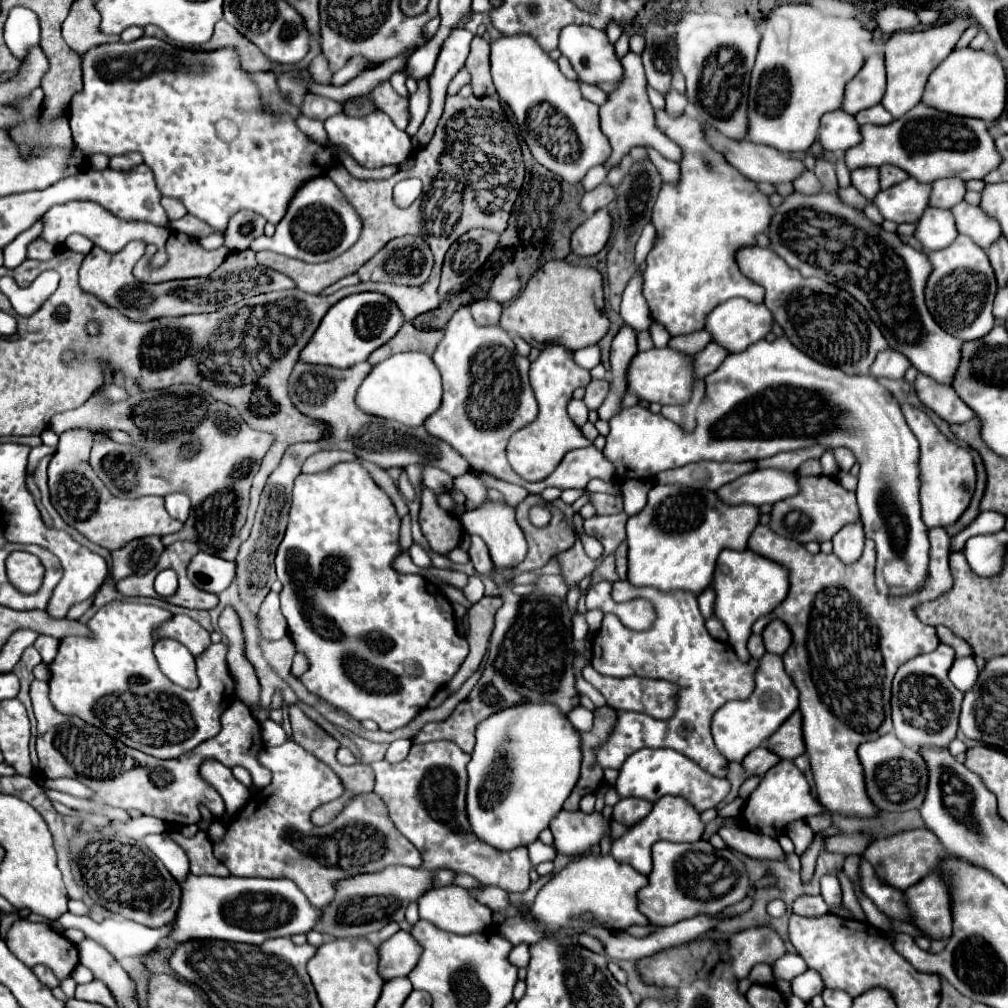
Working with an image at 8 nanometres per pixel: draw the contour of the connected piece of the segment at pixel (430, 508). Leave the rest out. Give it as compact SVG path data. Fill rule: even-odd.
M422 489L420 501L420 527L424 537L436 553L448 555L448 551L452 551L462 537L462 525L458 517L450 511L444 511L436 501L436 493L430 489Z

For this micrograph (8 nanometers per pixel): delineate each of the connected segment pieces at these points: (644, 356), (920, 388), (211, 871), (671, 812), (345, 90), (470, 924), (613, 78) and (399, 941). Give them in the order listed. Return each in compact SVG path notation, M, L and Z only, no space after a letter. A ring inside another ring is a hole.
M650 349L644 353L638 353L632 359L632 365L628 369L628 391L636 393L642 401L656 401L660 405L680 405L684 407L692 397L692 387L696 381L694 373L694 357L686 353L678 353L676 349Z
M918 373L916 377L916 393L918 399L930 407L934 413L938 413L944 421L952 423L966 423L970 419L974 419L974 411L958 397L958 393L954 393L954 389L950 385L938 385L934 383L934 379Z
M174 831L172 839L178 841L178 845L182 845L186 851L190 859L190 871L194 875L230 876L229 870L212 855L212 841L208 839L206 831L198 831L194 837L184 837Z
M666 795L654 803L654 809L650 811L648 817L644 817L636 825L632 825L626 835L622 835L620 839L616 839L612 843L610 855L618 863L632 865L636 871L650 875L650 871L652 871L650 849L656 841L664 839L664 841L672 841L672 843L692 843L692 841L698 841L702 837L702 833L704 833L704 823L700 819L700 811L696 811L694 805L690 805L690 801L686 801L684 797Z
M398 55L394 59L388 59L368 71L364 71L362 75L358 75L356 79L348 81L346 85L342 87L334 87L334 85L320 85L320 83L312 83L310 89L312 93L320 93L320 95L326 95L334 101L340 101L344 103L344 99L350 99L350 97L356 97L356 95L368 95L372 93L380 83L384 83L394 71L400 71L406 67L406 61L408 61L410 55Z
M458 885L432 887L418 899L418 905L420 919L434 921L434 925L450 933L474 933L488 929L492 923L492 909Z
M568 25L560 33L558 49L562 51L564 57L570 59L570 63L582 83L596 85L598 89L602 89L606 93L612 93L620 85L620 81L624 77L624 69L622 69L620 57L614 51L614 45L608 41L604 31L594 29L590 25Z
M398 931L380 945L380 973L382 977L394 979L408 975L422 953L422 945L408 931Z

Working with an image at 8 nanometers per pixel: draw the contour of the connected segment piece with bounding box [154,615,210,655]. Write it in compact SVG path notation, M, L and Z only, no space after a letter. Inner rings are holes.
M174 615L170 621L156 627L154 641L160 639L176 639L186 645L192 655L200 655L210 645L210 633L188 615Z

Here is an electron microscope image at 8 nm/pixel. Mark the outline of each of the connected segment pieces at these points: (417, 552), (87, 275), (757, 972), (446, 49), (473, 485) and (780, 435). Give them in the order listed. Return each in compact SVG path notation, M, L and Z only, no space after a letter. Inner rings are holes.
M414 543L412 547L410 547L410 557L412 557L412 561L414 561L414 565L416 567L420 567L420 569L432 569L432 561L430 561L430 555L418 545L418 543Z
M130 241L120 253L104 253L102 249L92 247L80 267L80 287L88 293L98 295L98 299L106 301L108 305L118 307L126 317L134 321L150 321L154 317L180 317L188 313L210 313L226 305L234 305L252 295L296 287L290 277L260 265L256 261L256 253L250 249L230 253L210 277L176 279L158 285L144 285L132 275L132 269L136 261L144 255L144 249L144 241Z
M756 965L756 967L750 971L750 975L740 981L738 989L740 989L740 993L746 993L746 991L748 991L752 985L756 985L756 983L774 985L774 975L772 975L772 967L770 967L770 965Z
M454 29L454 33L444 41L430 77L432 103L417 134L411 139L413 149L424 147L431 140L443 112L446 89L454 79L454 75L464 67L472 37L474 35L468 29Z
M466 473L458 479L454 479L454 489L462 491L466 495L466 511L472 511L476 505L486 501L486 485L474 477L472 473Z
M786 337L776 341L758 341L742 353L726 357L722 369L710 373L706 381L706 401L698 407L698 425L694 433L682 433L670 419L652 413L644 405L624 407L610 419L610 433L606 435L604 455L616 469L618 481L652 479L656 473L684 467L698 461L758 461L780 451L794 451L810 445L826 445L828 449L848 447L860 463L858 477L858 509L864 523L864 533L876 543L876 587L880 595L912 595L924 589L928 581L930 541L928 529L920 517L920 449L914 433L902 417L898 401L874 377L850 377L836 367L826 367L806 357L798 347L790 345Z

